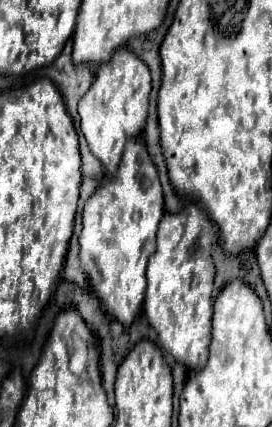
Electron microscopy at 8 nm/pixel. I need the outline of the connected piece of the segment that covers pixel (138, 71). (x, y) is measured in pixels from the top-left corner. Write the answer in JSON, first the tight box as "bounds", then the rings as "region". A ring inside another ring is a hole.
{"bounds":[79,48,151,176],"region":[[[119,48],[113,54],[113,60],[95,70],[95,80],[79,102],[79,116],[81,132],[89,144],[89,150],[103,164],[107,176],[117,174],[127,140],[137,138],[143,132],[149,114],[149,92],[151,72],[147,64],[143,64],[143,60],[127,48]]]}

